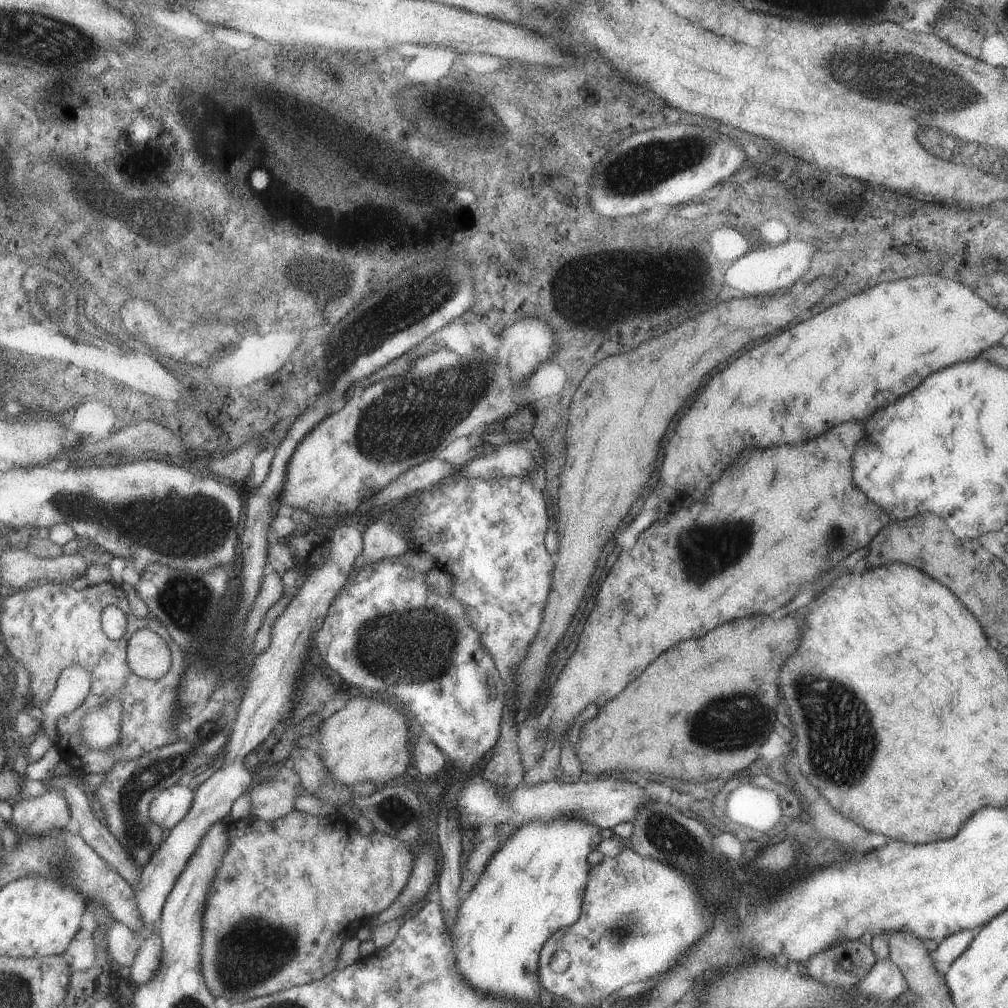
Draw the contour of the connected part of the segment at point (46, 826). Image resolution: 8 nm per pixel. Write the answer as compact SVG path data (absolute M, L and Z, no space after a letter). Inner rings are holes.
M57 788L49 791L45 789L45 792L41 795L25 795L20 800L11 801L11 818L9 824L15 825L21 833L39 835L69 826L69 818L71 817L71 807L64 793Z

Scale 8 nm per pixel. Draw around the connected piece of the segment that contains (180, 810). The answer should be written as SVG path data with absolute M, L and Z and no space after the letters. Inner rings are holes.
M173 785L152 800L150 819L163 830L171 831L192 809L196 793L187 786Z

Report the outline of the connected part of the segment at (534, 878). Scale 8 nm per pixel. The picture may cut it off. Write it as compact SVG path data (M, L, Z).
M575 815L574 817L559 817L558 819L543 822L533 821L525 826L521 826L519 830L511 834L505 841L501 850L493 854L491 861L486 866L481 874L479 881L476 883L472 891L465 896L465 901L461 905L458 920L456 921L454 934L452 940L456 948L457 964L460 966L462 975L479 990L486 993L493 993L500 997L516 998L520 1001L529 1001L532 1003L539 1003L541 996L538 993L540 985L540 976L538 968L540 965L540 956L545 941L559 929L563 927L574 925L581 916L581 905L583 904L584 888L587 884L587 876L589 866L585 858L592 850L597 850L598 845L603 840L600 836L600 829L593 823L584 821L581 817Z

